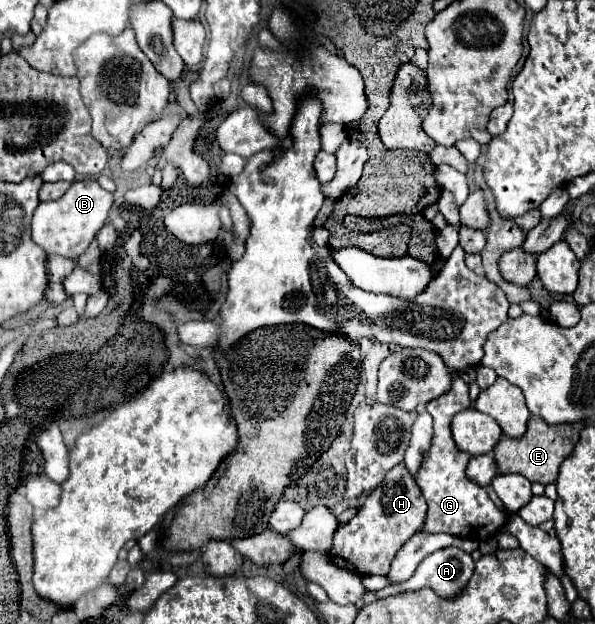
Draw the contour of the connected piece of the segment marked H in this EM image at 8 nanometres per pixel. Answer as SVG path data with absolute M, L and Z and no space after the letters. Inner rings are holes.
M396 465L384 483L376 487L358 513L344 525L340 525L334 533L332 547L328 551L328 559L340 567L358 575L388 575L390 563L398 551L398 547L408 541L408 535L424 527L426 519L426 499L422 497L420 487L414 479L404 471L404 465Z

